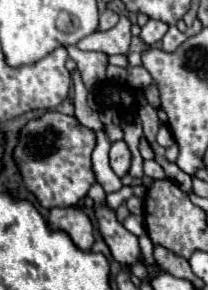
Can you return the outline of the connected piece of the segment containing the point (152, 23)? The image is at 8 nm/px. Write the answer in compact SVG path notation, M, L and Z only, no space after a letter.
M149 19L143 25L143 29L141 29L141 39L143 39L143 43L153 45L153 43L157 43L157 41L163 39L163 35L167 33L167 29L169 29L167 23L163 23L159 19Z

